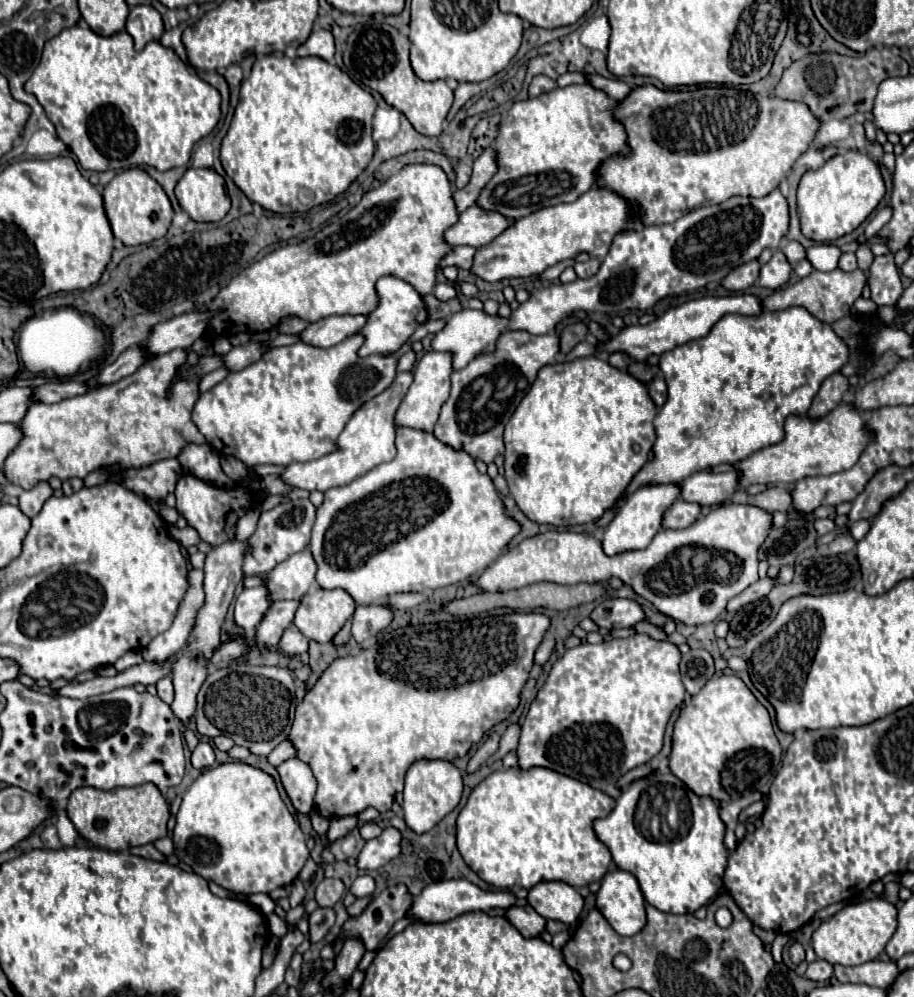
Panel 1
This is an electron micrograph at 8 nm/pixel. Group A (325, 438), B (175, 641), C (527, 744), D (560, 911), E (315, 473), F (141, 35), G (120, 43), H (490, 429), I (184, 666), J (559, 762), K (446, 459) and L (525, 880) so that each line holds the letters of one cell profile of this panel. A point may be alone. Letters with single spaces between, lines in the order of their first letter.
A
B
C J
D
E
F
G
H
I
K
L

